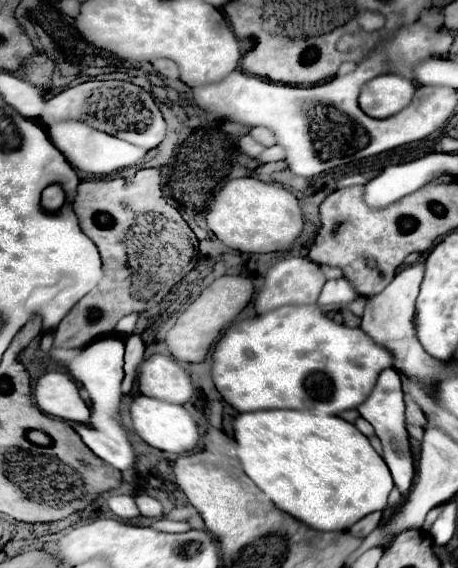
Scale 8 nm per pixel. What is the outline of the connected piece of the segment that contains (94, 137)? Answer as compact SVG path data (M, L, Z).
M65 120L65 122L59 122L59 124L51 124L51 128L47 128L47 130L49 130L51 142L59 148L61 154L91 154L95 176L107 176L115 170L135 166L147 154L145 148L129 144L129 142L119 140L115 136L109 136L105 132L99 132L99 130L87 126L79 120Z

